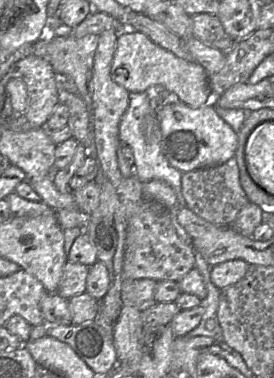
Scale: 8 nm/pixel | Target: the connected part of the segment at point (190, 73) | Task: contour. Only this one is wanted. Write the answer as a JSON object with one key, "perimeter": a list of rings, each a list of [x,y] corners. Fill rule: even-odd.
{"perimeter":[[[132,28],[117,37],[117,45],[113,56],[110,75],[113,81],[127,89],[130,93],[143,92],[151,86],[162,86],[169,92],[175,94],[179,101],[192,108],[213,105],[215,103],[216,95],[210,88],[208,73],[203,66],[196,61],[187,61],[176,56],[154,43],[146,34],[140,33]]]}

